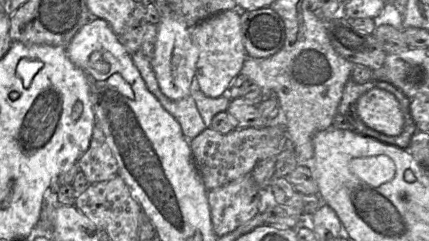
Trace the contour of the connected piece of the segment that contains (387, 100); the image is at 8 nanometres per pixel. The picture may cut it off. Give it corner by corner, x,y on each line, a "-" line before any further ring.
373,88
357,101
357,113
368,128
388,136
399,135
404,127
404,116
393,94

